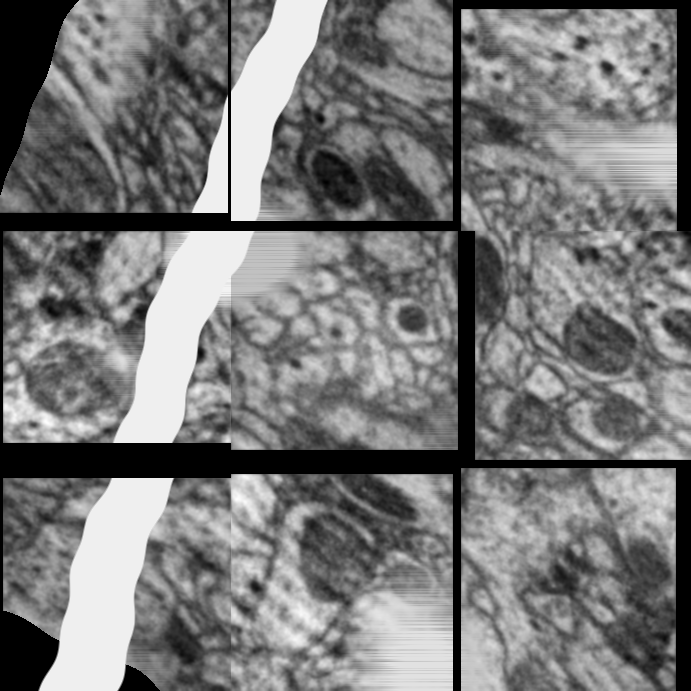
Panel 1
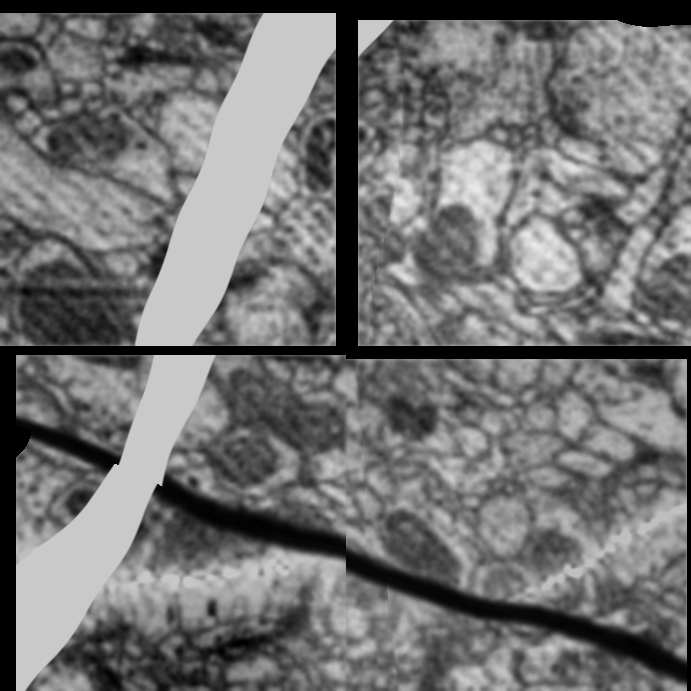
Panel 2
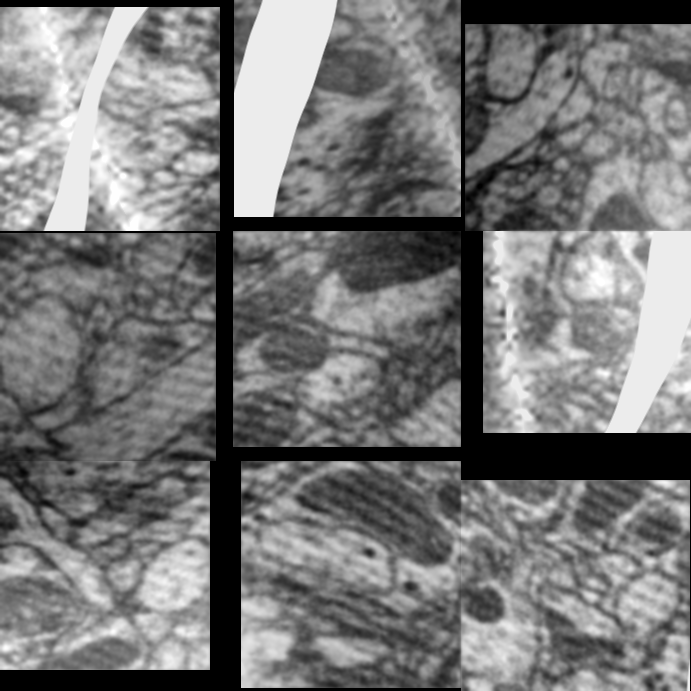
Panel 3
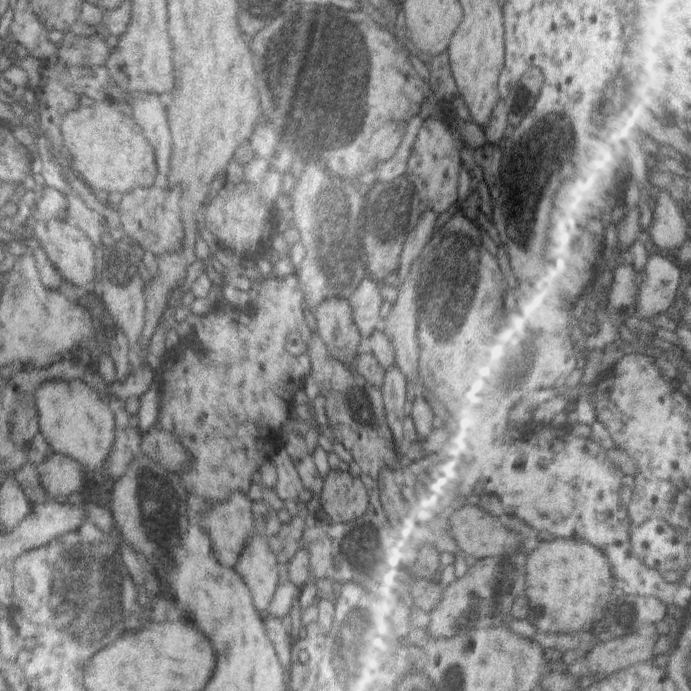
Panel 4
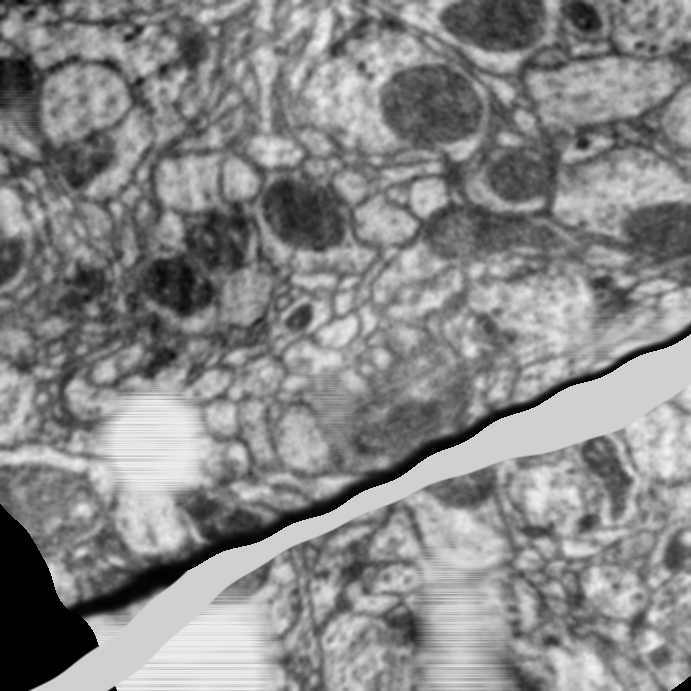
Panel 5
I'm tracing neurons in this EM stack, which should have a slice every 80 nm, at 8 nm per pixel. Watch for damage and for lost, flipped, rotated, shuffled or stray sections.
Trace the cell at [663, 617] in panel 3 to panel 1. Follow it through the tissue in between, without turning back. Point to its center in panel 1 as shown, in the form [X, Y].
[423, 167]

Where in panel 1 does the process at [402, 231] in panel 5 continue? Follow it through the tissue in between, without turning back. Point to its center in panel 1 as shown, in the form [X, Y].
[503, 351]

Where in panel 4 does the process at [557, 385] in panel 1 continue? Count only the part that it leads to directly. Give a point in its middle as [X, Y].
[366, 300]

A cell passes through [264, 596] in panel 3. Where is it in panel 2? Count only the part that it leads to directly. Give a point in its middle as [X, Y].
[262, 669]

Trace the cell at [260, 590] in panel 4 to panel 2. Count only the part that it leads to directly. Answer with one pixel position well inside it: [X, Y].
[598, 438]

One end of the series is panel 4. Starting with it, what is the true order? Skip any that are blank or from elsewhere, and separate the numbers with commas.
4, 3, 2, 5, 1

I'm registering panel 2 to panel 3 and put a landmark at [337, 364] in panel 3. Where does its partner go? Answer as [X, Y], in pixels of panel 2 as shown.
[204, 477]

